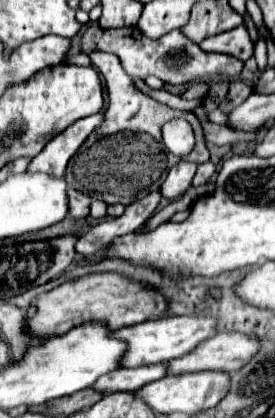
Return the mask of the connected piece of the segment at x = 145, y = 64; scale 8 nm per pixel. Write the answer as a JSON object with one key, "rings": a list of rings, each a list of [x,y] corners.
{"rings":[[[91,24],[83,38],[81,50],[85,54],[91,52],[113,52],[121,58],[125,72],[131,78],[145,80],[147,76],[157,76],[167,84],[191,84],[191,82],[221,82],[229,78],[237,78],[243,70],[243,62],[229,54],[203,52],[195,42],[191,42],[181,30],[173,30],[159,40],[147,38],[139,28],[119,28],[119,30],[103,30],[99,24]]]}

